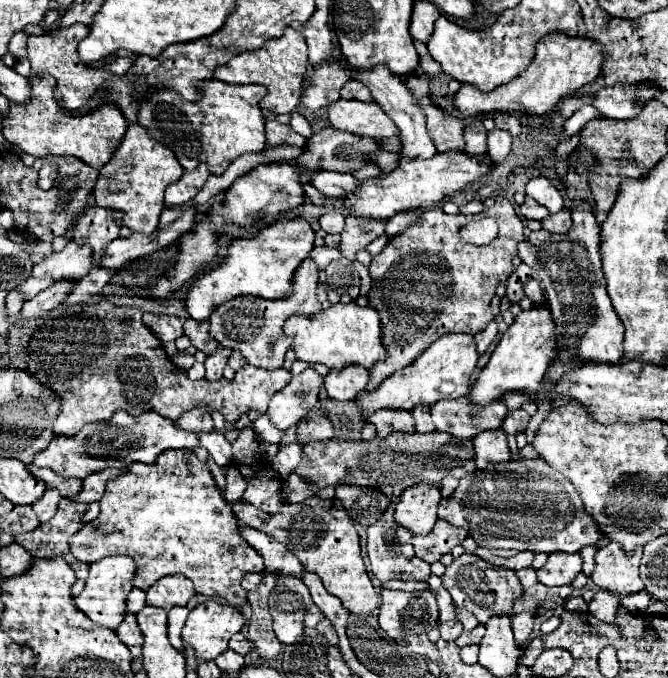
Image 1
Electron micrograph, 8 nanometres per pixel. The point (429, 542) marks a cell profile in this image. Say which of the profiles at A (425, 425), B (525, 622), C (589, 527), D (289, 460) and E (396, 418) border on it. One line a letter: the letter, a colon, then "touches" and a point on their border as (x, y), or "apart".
A: apart
B: apart
C: touches (453, 524)
D: apart
E: apart

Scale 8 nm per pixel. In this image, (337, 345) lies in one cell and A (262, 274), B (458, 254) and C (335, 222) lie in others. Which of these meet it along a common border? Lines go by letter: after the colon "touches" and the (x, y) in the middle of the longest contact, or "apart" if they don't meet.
A: apart
B: touches (381, 335)
C: apart

